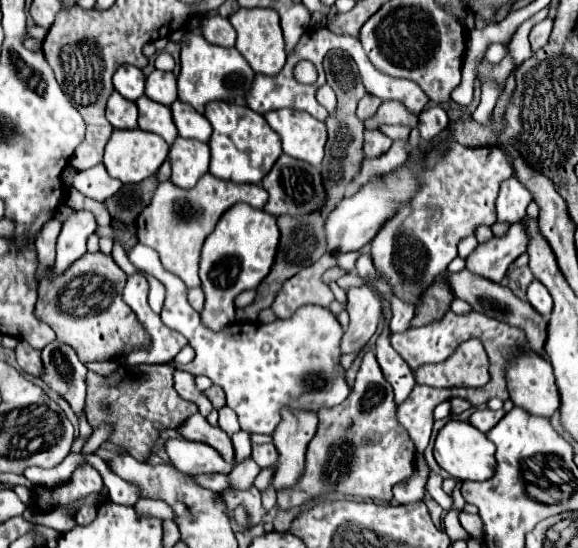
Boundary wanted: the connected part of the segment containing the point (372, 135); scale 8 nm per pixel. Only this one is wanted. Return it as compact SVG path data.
M365 129L365 143L363 143L363 151L367 157L379 157L381 153L385 153L391 147L391 139L381 133L379 129Z

